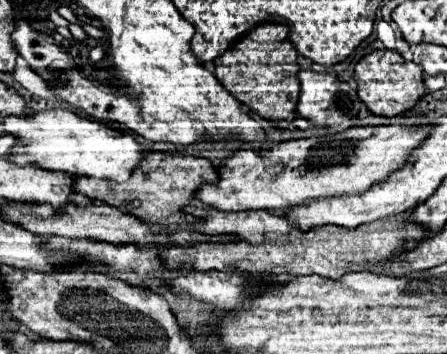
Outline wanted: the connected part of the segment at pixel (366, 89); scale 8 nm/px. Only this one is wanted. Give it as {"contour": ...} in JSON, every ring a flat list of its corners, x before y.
{"contour":[[374,50,372,54,364,56,356,64,354,80,358,84,358,96,368,106,368,110,376,116,400,116,416,106,426,94,424,88,424,70,414,64,406,62,398,52,394,50]]}

